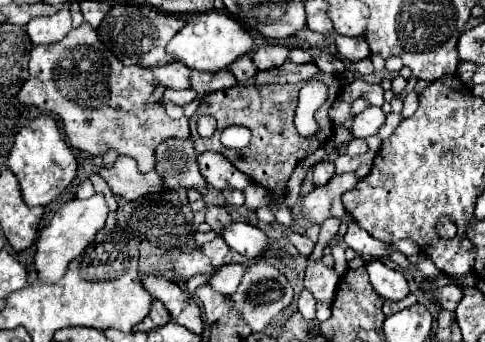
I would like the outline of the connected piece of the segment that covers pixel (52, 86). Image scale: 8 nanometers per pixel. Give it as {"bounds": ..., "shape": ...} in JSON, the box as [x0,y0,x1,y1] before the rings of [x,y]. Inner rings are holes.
{"bounds":[17,22,189,172],"shape":[[[83,22],[79,28],[71,28],[69,34],[57,42],[57,44],[43,44],[35,46],[31,50],[29,58],[29,78],[25,80],[23,88],[19,90],[17,98],[21,104],[37,106],[43,112],[55,116],[61,120],[67,140],[73,148],[85,150],[91,156],[103,156],[105,150],[117,150],[119,154],[127,154],[137,160],[141,172],[149,172],[155,166],[155,148],[161,140],[171,136],[189,136],[189,120],[171,120],[161,104],[147,106],[147,100],[151,92],[155,90],[155,78],[151,70],[141,66],[125,66],[105,44],[101,42],[95,28],[89,26],[89,22]]]}

